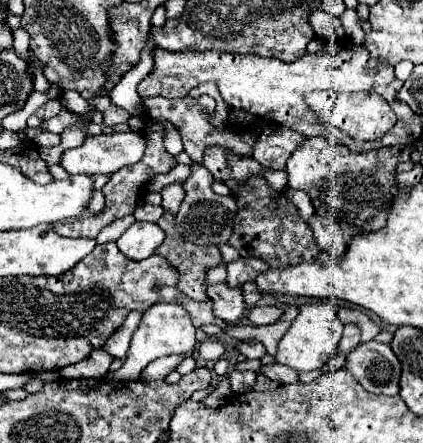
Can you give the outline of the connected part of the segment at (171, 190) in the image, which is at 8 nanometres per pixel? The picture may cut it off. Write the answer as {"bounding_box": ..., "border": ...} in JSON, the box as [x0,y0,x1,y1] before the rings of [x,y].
{"bounding_box":[161,184,185,214],"border":[[[171,184],[171,186],[167,186],[167,188],[161,192],[161,196],[163,196],[163,202],[161,202],[163,210],[165,210],[167,214],[177,214],[179,204],[181,204],[181,200],[183,200],[183,196],[185,196],[185,190],[183,190],[181,184]]]}

